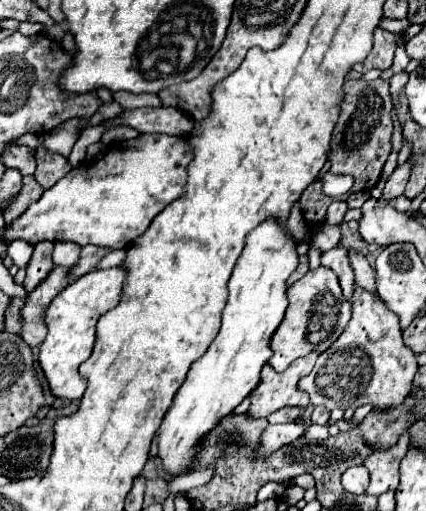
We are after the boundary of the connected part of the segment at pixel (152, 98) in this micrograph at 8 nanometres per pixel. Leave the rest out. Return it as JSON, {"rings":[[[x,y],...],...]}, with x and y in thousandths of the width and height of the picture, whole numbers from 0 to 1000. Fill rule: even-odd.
{"rings":[[[275,178],[265,182],[265,194],[289,209],[289,213],[322,213],[322,209],[373,209],[383,205],[369,186],[312,186],[298,178]]]}

